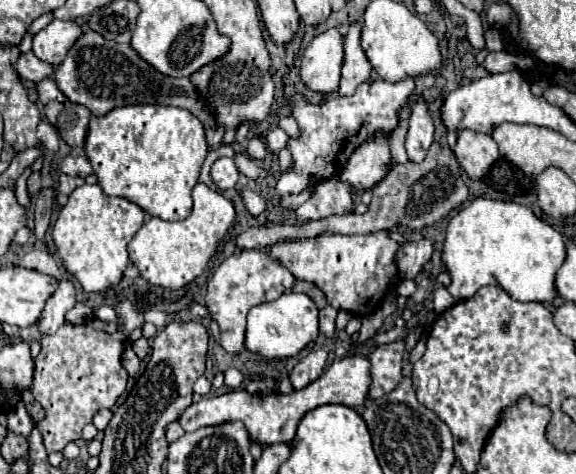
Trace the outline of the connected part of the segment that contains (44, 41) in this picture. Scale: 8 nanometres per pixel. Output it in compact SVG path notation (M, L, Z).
M53 19L43 31L33 37L33 53L51 65L61 65L63 57L71 49L71 45L83 35L81 25L73 19L61 21Z

